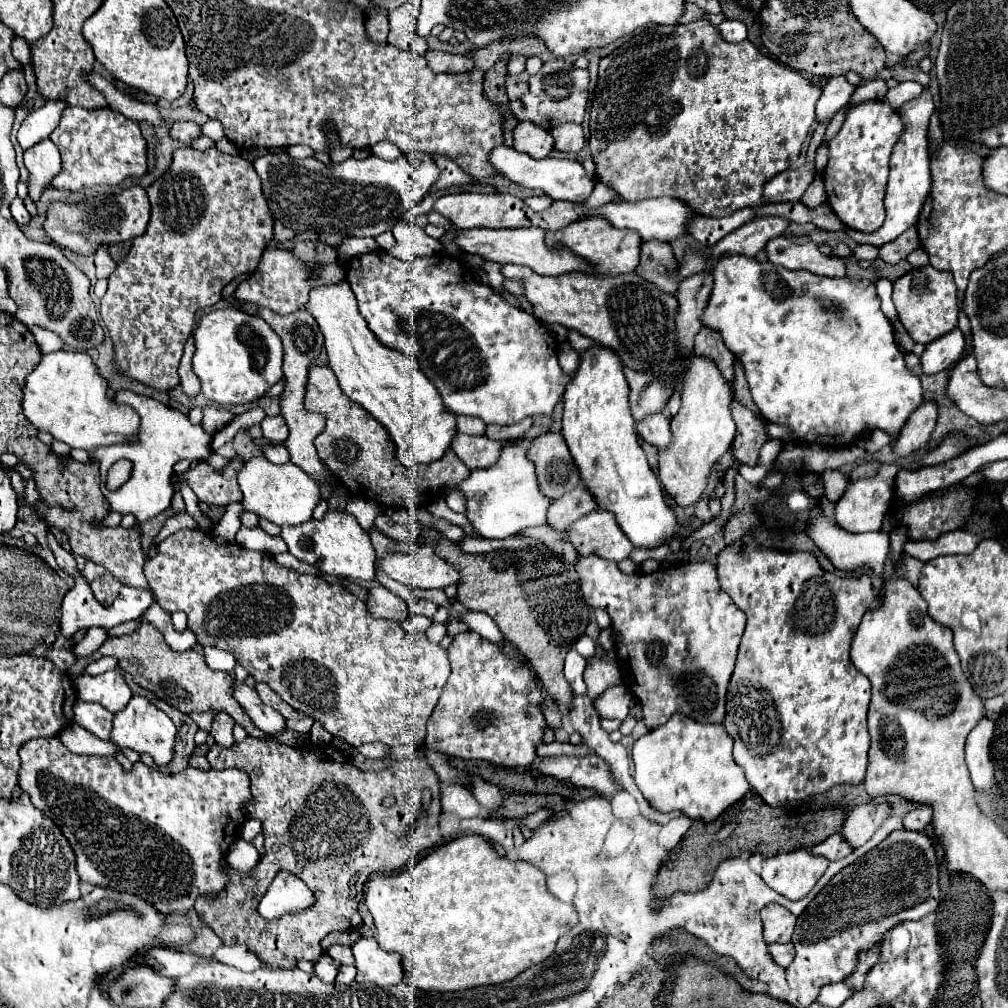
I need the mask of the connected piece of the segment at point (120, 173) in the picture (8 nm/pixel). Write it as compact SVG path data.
M68 107L62 111L58 127L50 135L62 155L62 171L52 181L54 187L78 191L98 183L118 185L128 175L140 177L146 173L146 141L136 121L130 121L120 111L110 107L84 109Z

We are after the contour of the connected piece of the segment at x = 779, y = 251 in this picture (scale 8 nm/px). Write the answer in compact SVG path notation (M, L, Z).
M780 235L768 241L766 253L772 263L788 269L806 269L824 277L846 277L846 263L838 257L822 255L812 239L798 245Z

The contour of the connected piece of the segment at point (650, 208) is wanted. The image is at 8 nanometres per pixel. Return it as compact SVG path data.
M660 197L660 199L644 199L644 201L636 201L636 203L606 203L598 209L590 209L586 211L582 217L594 217L600 215L604 217L612 227L626 227L626 229L634 229L640 233L642 239L664 239L664 241L672 241L678 235L684 233L684 223L688 223L688 219L692 219L692 209L686 207L684 203L680 203L678 199L672 197Z

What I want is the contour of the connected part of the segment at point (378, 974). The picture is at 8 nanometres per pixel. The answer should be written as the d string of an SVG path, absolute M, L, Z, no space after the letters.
M360 939L352 945L358 983L374 983L380 987L396 985L404 979L402 959L396 953L380 949L376 939Z

